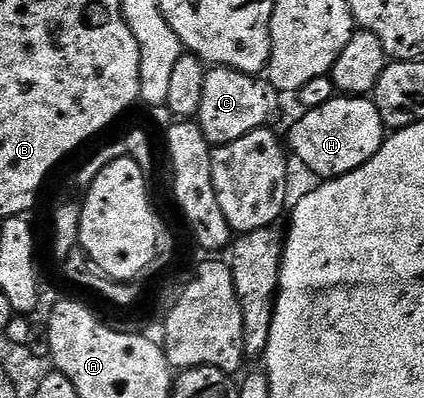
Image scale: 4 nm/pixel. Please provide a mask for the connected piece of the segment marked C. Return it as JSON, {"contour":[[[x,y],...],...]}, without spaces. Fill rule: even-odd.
{"contour":[[[213,66],[206,71],[203,102],[199,106],[195,120],[201,125],[210,145],[235,142],[235,138],[243,138],[243,134],[251,134],[251,130],[266,127],[277,108],[277,100],[279,93],[269,85],[268,79],[258,78],[234,68]]]}

